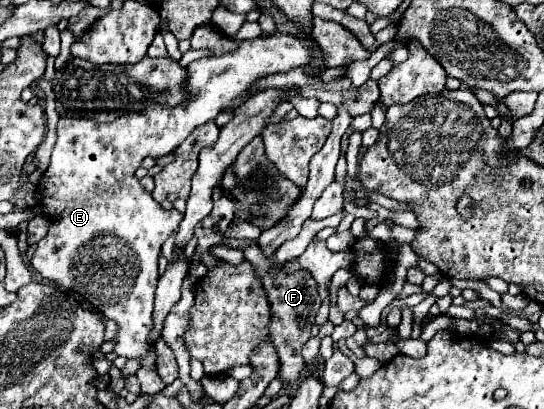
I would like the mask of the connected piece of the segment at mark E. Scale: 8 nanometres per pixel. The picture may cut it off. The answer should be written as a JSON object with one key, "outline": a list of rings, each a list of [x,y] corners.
{"outline":[[[273,33],[271,37],[259,37],[253,41],[243,41],[243,45],[221,57],[203,57],[189,63],[185,77],[185,101],[181,105],[149,105],[139,113],[125,113],[111,123],[95,123],[89,119],[71,119],[61,117],[57,125],[57,143],[51,153],[51,163],[43,173],[43,179],[37,191],[37,203],[49,213],[49,231],[37,243],[37,251],[31,259],[31,265],[45,279],[65,287],[75,289],[91,305],[95,305],[105,317],[117,321],[119,333],[115,337],[115,353],[127,359],[141,359],[141,367],[157,369],[157,351],[155,345],[149,343],[149,331],[153,329],[153,291],[157,287],[157,259],[161,253],[161,245],[165,239],[179,227],[183,215],[175,209],[163,211],[163,207],[147,193],[139,181],[135,179],[135,171],[139,169],[145,157],[161,157],[169,155],[179,147],[195,127],[205,121],[215,119],[223,109],[227,109],[235,97],[241,97],[253,81],[261,77],[269,77],[275,73],[291,71],[293,67],[303,67],[311,63],[311,59],[319,57],[321,49],[309,35],[289,35],[289,33]]]}

